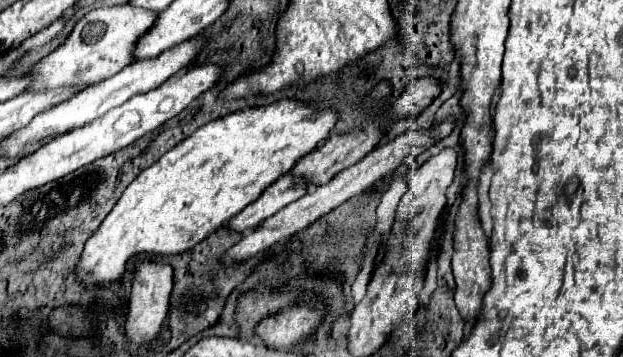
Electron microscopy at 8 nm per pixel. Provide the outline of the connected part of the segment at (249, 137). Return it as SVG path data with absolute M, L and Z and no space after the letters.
M276 102L204 124L156 164L142 170L122 192L112 212L86 240L76 266L78 284L90 290L118 282L126 274L126 262L138 254L172 256L188 252L256 200L298 158L326 140L334 122L332 110Z

